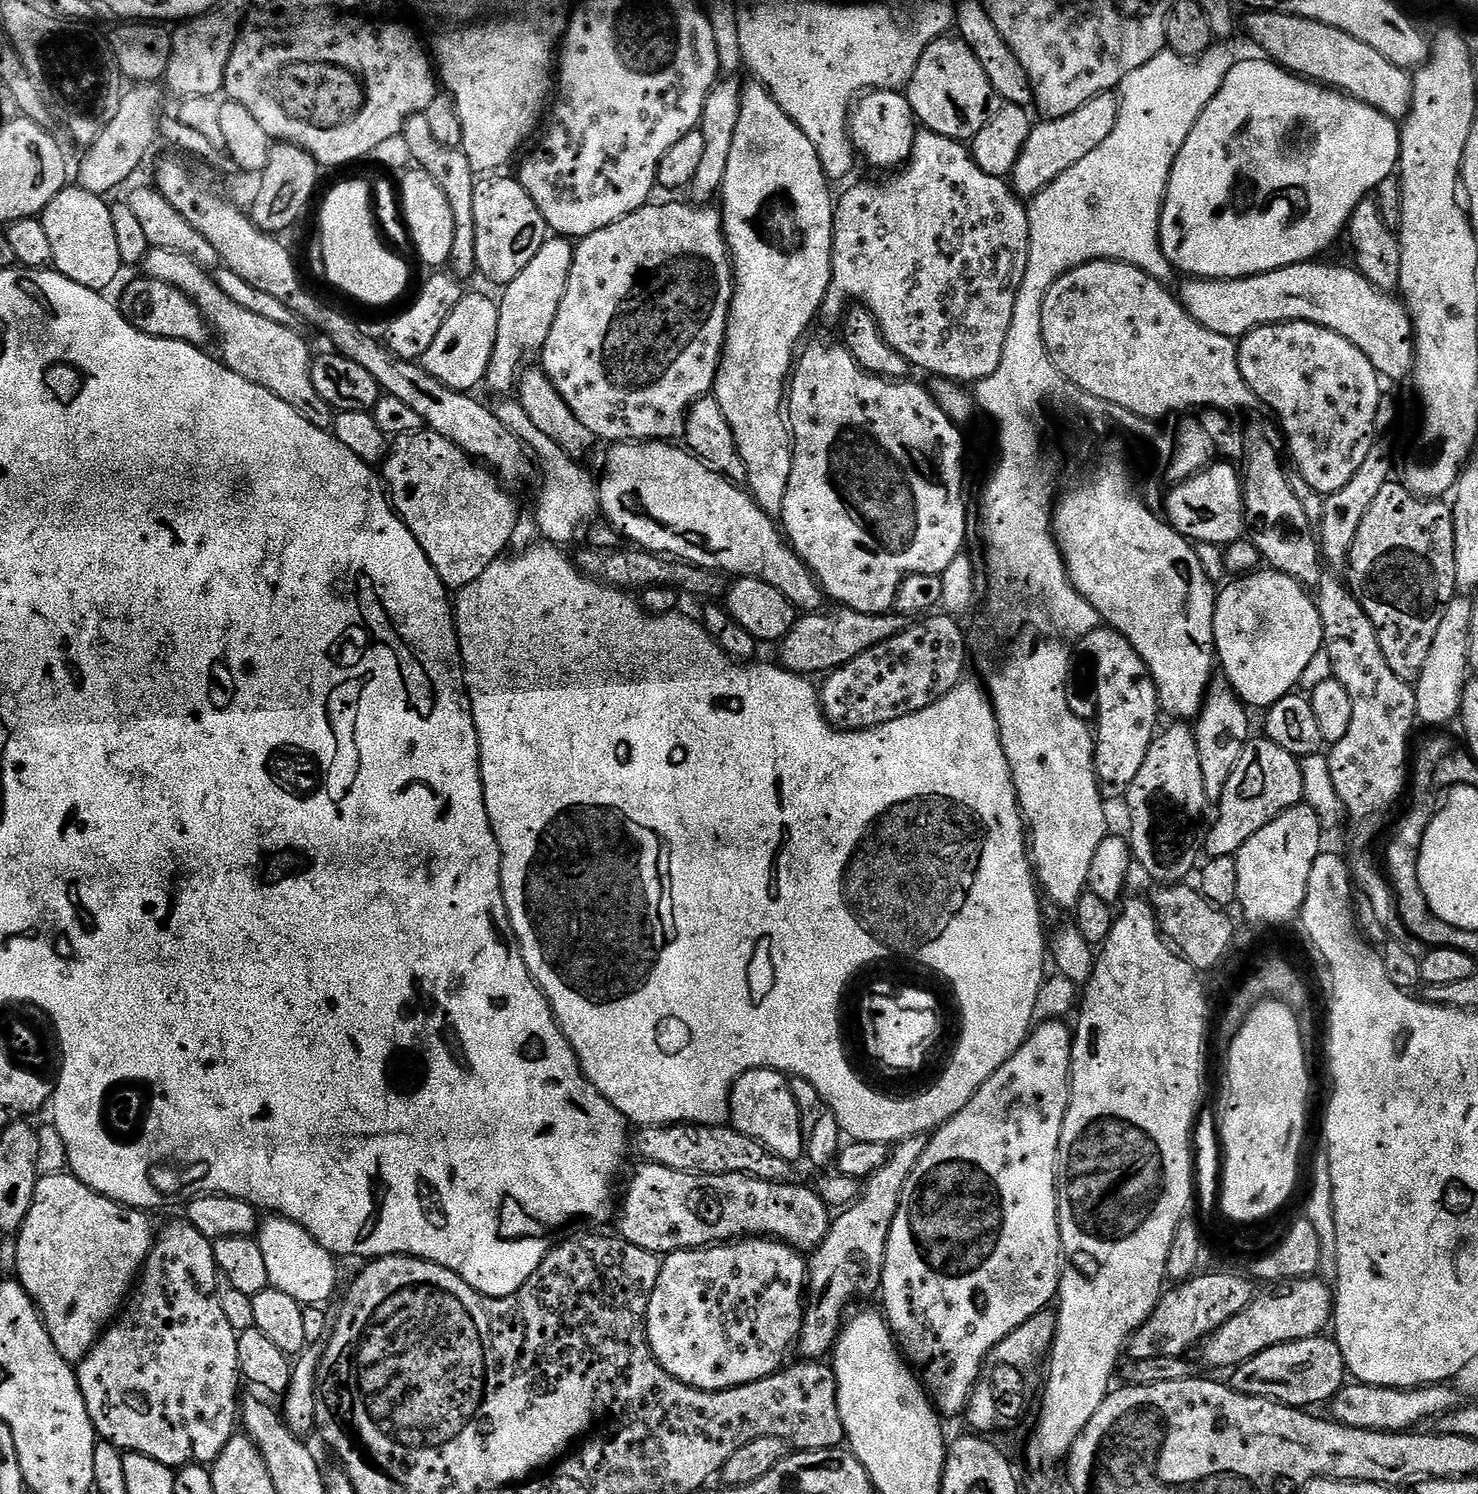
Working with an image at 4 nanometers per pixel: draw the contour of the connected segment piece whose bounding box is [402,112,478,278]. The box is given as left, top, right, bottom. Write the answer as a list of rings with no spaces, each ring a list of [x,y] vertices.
[[[416,112],[404,123],[402,135],[413,161],[423,171],[429,172],[442,186],[442,190],[450,202],[450,212],[454,214],[454,246],[450,248],[447,267],[450,269],[451,275],[457,278],[472,275],[475,277],[478,272],[476,267],[478,254],[474,250],[474,186],[478,174],[470,166],[470,158],[466,158],[466,154],[460,148],[442,146],[438,142],[438,138],[434,138],[434,133],[430,130],[430,121],[426,119],[424,112]]]

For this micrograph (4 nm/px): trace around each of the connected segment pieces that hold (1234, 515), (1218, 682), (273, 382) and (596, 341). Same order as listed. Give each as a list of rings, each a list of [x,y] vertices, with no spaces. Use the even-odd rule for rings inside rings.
[[[1213,463],[1196,476],[1184,480],[1171,489],[1168,496],[1167,523],[1171,524],[1187,540],[1200,544],[1227,546],[1243,541],[1246,532],[1244,511],[1244,486],[1241,473],[1232,464]]]
[[[1223,678],[1213,679],[1200,707],[1200,715],[1194,721],[1194,735],[1198,746],[1198,762],[1202,762],[1202,786],[1209,801],[1219,801],[1238,758],[1242,758],[1244,747],[1250,743],[1248,736],[1248,712],[1243,700],[1237,696],[1231,684]]]
[[[152,248],[144,259],[143,271],[153,280],[161,280],[173,284],[182,294],[195,300],[200,312],[208,321],[211,331],[220,339],[222,363],[234,374],[246,378],[246,382],[254,382],[270,394],[282,398],[302,414],[314,426],[331,429],[334,419],[334,409],[314,390],[312,381],[312,361],[314,352],[308,349],[308,344],[299,336],[299,331],[286,326],[278,326],[278,322],[269,322],[259,314],[250,314],[238,302],[230,302],[222,290],[218,290],[215,277],[205,265],[181,252],[171,252],[165,248]]]
[[[649,202],[644,207],[639,208],[634,214],[630,214],[626,218],[622,218],[618,222],[614,222],[614,226],[606,226],[606,230],[598,230],[594,234],[583,237],[575,245],[574,262],[570,266],[570,278],[566,282],[566,294],[562,294],[562,306],[558,306],[558,318],[554,318],[554,326],[550,326],[550,334],[546,338],[542,349],[542,367],[545,374],[550,378],[550,382],[554,382],[554,386],[558,390],[558,394],[562,394],[562,398],[566,402],[566,406],[570,406],[570,410],[574,410],[574,414],[578,418],[578,422],[582,422],[582,426],[586,426],[586,430],[590,430],[593,437],[597,441],[608,440],[607,442],[651,442],[653,440],[662,440],[665,442],[675,441],[677,437],[684,431],[684,422],[688,419],[689,412],[693,407],[700,403],[709,395],[716,387],[716,375],[720,369],[720,359],[724,353],[724,335],[728,329],[728,315],[732,310],[732,295],[734,293],[734,273],[732,271],[732,253],[728,250],[728,239],[724,236],[724,217],[719,211],[716,212],[712,206],[696,206],[700,208],[691,208],[688,204],[656,204],[657,202]]]

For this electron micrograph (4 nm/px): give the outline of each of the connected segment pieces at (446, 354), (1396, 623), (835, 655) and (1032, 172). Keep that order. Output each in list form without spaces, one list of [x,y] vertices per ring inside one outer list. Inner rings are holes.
[[[469,291],[442,324],[442,330],[438,330],[438,338],[430,342],[430,350],[426,350],[422,358],[423,368],[455,392],[471,393],[476,390],[472,388],[483,385],[488,374],[494,342],[498,338],[499,317],[500,305],[495,299]]]
[[[1389,482],[1382,486],[1378,498],[1370,504],[1362,526],[1358,528],[1356,541],[1348,555],[1346,584],[1362,610],[1376,627],[1382,654],[1398,674],[1398,678],[1414,682],[1426,666],[1426,654],[1434,633],[1442,626],[1442,614],[1452,597],[1457,595],[1456,563],[1454,562],[1454,518],[1451,507],[1440,498],[1421,498],[1409,492],[1400,482]]]
[[[843,606],[835,610],[837,612],[804,614],[797,619],[779,645],[779,663],[784,668],[805,678],[815,677],[815,672],[827,674],[843,664],[850,663],[854,658],[858,658],[858,654],[878,646],[883,640],[894,638],[906,627],[905,617],[899,614],[871,616]]]
[[[1110,91],[1090,98],[1090,102],[1086,102],[1086,106],[1078,106],[1074,114],[1066,114],[1057,120],[1041,119],[1026,140],[1010,177],[1016,195],[1021,198],[1037,196],[1046,186],[1050,186],[1050,182],[1066,174],[1070,166],[1075,166],[1086,158],[1086,154],[1098,150],[1098,146],[1110,138],[1110,130],[1114,130],[1114,122],[1118,122],[1119,109],[1120,97],[1115,91]]]

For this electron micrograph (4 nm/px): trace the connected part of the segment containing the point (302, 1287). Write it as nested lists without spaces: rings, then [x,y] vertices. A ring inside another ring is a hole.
[[[260,1218],[251,1225],[250,1243],[258,1254],[262,1286],[267,1295],[282,1298],[301,1314],[316,1314],[323,1309],[337,1269],[328,1255],[314,1247],[299,1228],[292,1228],[280,1220]]]

